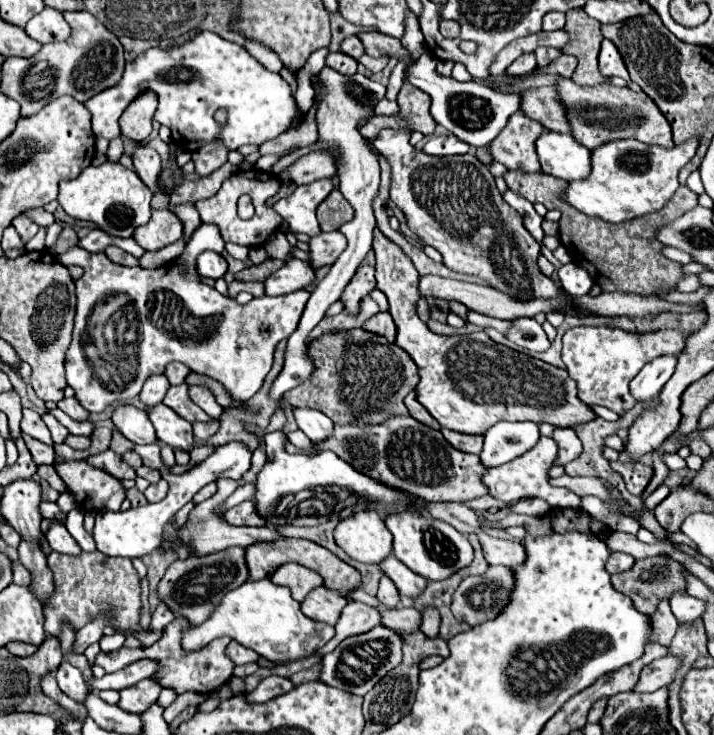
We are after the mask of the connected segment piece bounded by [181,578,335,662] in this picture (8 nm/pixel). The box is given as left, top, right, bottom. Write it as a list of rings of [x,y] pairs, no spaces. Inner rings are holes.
[[[269,578],[265,580],[247,580],[237,590],[227,592],[221,606],[217,606],[209,620],[195,626],[189,622],[189,628],[183,632],[181,646],[183,650],[201,650],[211,640],[229,636],[243,644],[245,648],[255,650],[259,656],[269,658],[273,662],[295,662],[299,658],[307,658],[315,654],[321,646],[325,646],[333,636],[335,628],[325,622],[315,622],[299,610],[299,602],[291,598],[289,588],[273,584]]]

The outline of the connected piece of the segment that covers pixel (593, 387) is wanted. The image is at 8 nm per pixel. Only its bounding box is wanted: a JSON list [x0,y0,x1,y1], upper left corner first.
[563,326,687,414]

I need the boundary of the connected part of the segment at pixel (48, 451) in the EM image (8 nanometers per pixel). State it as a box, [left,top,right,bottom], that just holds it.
[21,434,55,464]

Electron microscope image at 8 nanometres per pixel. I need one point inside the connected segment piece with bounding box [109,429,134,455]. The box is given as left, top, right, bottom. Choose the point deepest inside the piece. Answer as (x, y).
(119, 444)

